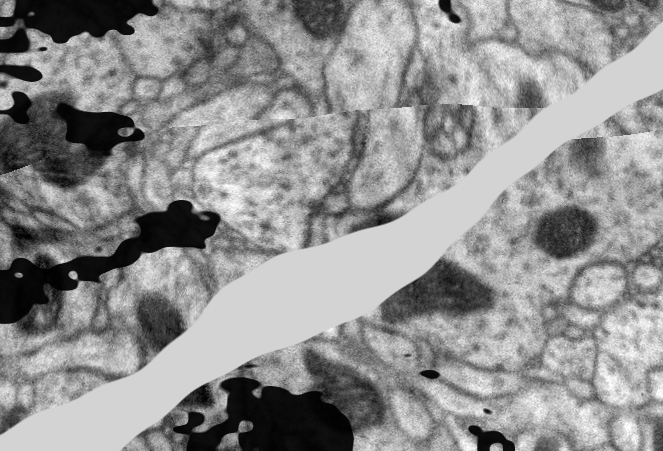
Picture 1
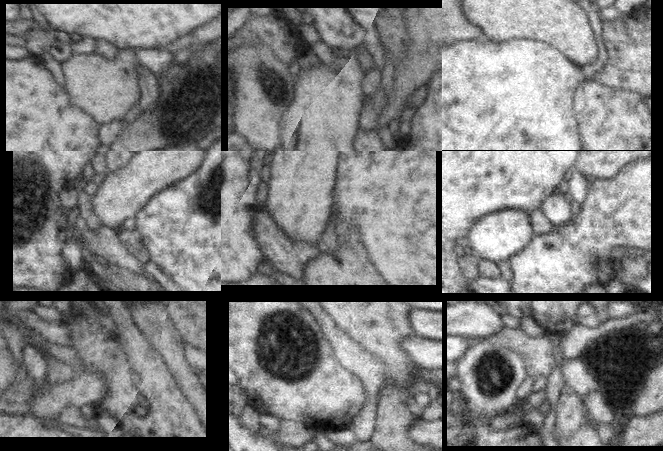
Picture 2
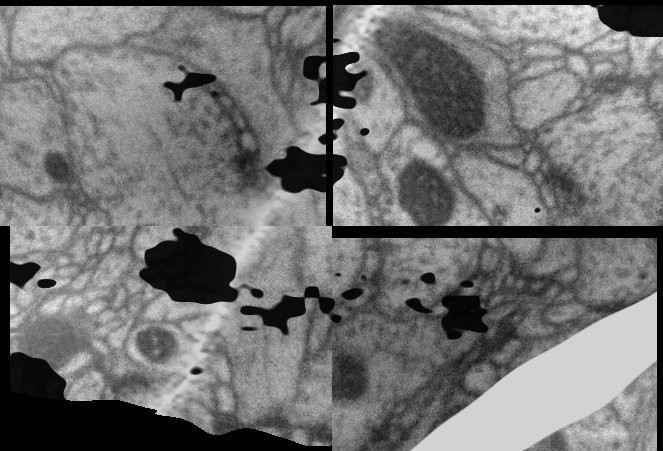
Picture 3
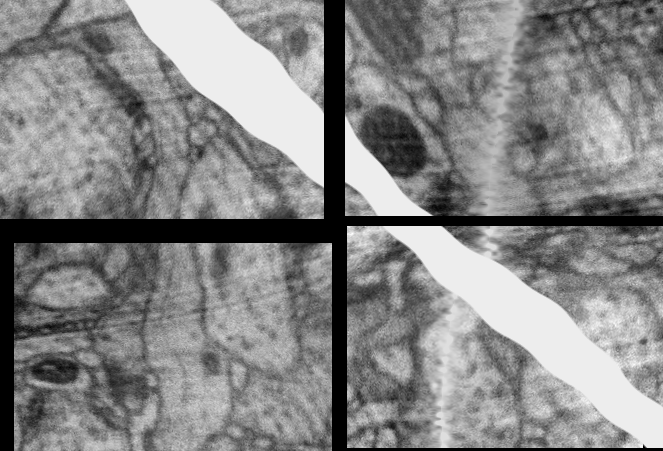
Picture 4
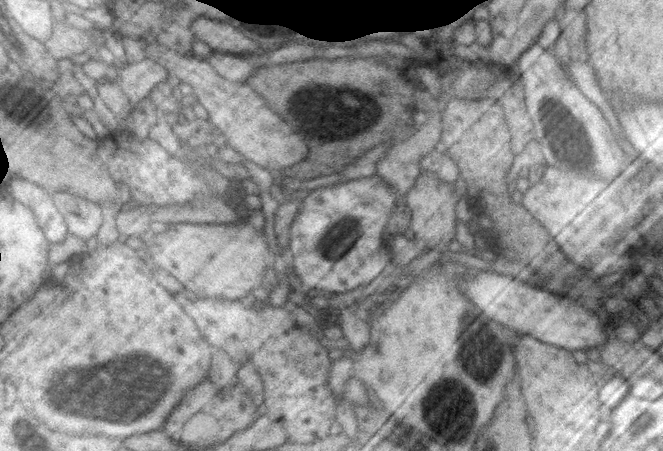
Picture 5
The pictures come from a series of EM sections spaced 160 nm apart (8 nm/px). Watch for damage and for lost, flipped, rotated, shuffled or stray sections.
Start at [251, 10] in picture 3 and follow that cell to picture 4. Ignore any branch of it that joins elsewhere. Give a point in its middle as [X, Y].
[104, 0]

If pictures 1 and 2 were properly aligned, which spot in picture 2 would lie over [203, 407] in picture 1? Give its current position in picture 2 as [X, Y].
[120, 395]

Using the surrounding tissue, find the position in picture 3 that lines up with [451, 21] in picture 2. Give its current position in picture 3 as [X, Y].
[182, 32]

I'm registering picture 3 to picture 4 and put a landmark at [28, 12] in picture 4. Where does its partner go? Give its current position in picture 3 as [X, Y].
[107, 16]

